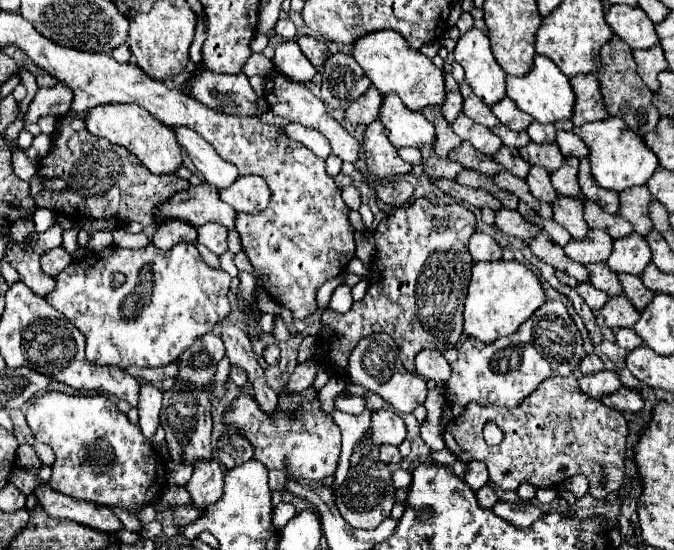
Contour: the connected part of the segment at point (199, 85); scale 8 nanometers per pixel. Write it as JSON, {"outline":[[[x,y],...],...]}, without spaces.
{"outline":[[[200,71],[190,85],[190,93],[200,103],[220,113],[242,117],[258,117],[264,113],[258,109],[254,89],[244,73],[218,75],[212,71]]]}

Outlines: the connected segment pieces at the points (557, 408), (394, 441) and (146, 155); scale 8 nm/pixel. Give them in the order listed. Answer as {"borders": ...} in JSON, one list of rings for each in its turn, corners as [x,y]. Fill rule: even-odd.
{"borders":[[[[576,375],[546,379],[512,409],[468,403],[462,415],[444,427],[446,447],[460,461],[484,461],[490,471],[490,481],[504,491],[516,491],[522,483],[550,487],[557,483],[557,473],[584,473],[590,481],[590,493],[596,499],[604,499],[622,485],[626,437],[628,423],[624,413],[588,399],[578,389]],[[488,421],[496,423],[504,433],[504,441],[496,447],[486,445],[482,437],[482,427]]],[[[376,409],[372,411],[368,433],[364,433],[360,441],[356,441],[354,449],[360,449],[362,457],[366,457],[372,447],[400,445],[404,439],[406,439],[406,425],[402,417],[392,409]]],[[[110,103],[92,107],[84,119],[88,131],[96,137],[104,137],[116,145],[126,147],[132,155],[144,163],[144,167],[154,175],[174,173],[182,165],[182,149],[176,143],[176,135],[170,127],[154,119],[148,111],[144,111],[140,105],[124,105],[124,103]]]]}

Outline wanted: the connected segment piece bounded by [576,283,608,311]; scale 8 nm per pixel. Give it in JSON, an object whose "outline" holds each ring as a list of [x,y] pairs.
{"outline":[[[580,283],[580,285],[576,287],[576,293],[588,303],[588,307],[590,307],[592,311],[598,311],[598,309],[608,301],[608,295],[606,295],[604,291],[592,287],[590,283]]]}

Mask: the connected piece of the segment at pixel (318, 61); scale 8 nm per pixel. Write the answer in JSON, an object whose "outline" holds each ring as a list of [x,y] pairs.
{"outline":[[[312,35],[298,37],[298,45],[300,45],[302,53],[304,53],[304,55],[310,59],[310,63],[312,63],[312,65],[316,65],[316,67],[324,65],[326,57],[330,55],[330,51],[328,51],[328,45],[326,45],[322,39],[318,39],[318,37],[312,37]]]}

